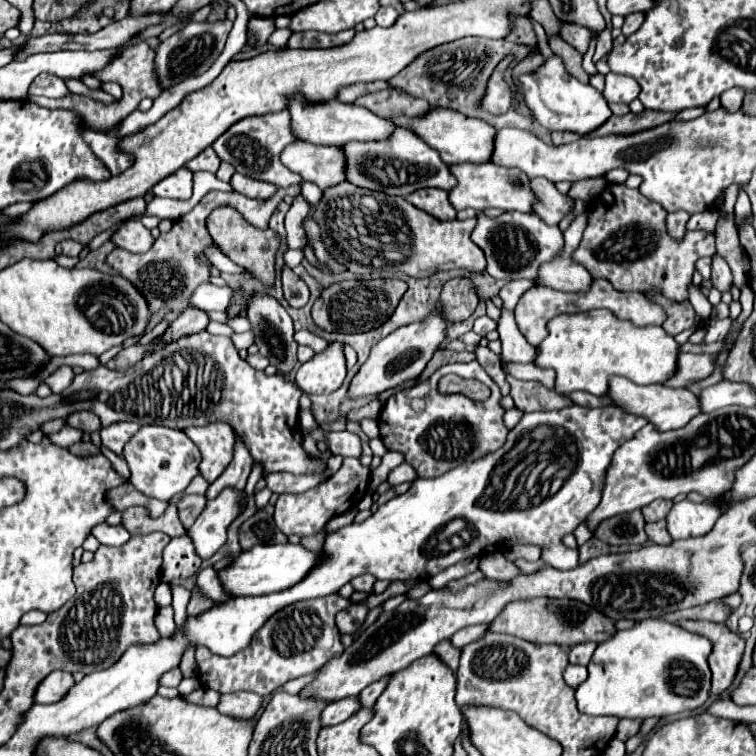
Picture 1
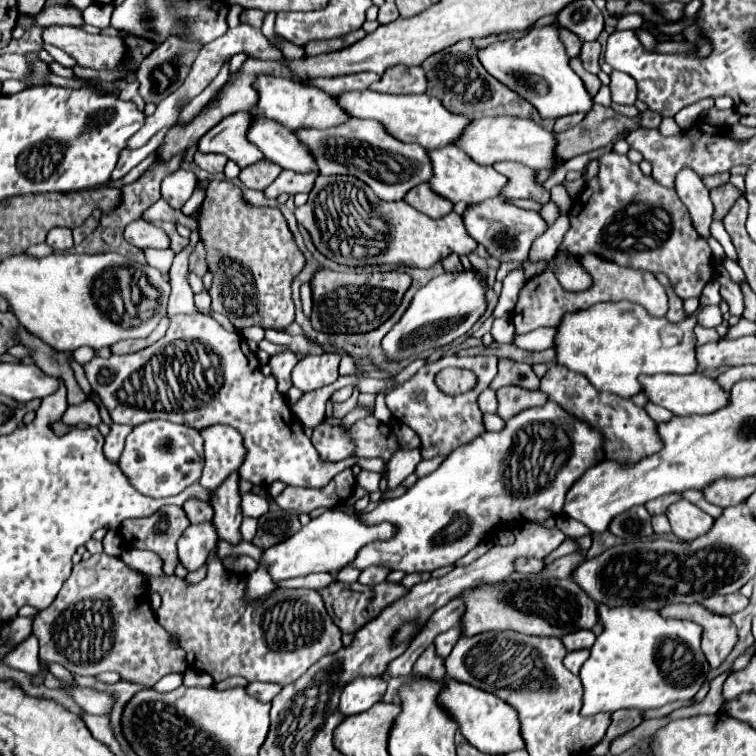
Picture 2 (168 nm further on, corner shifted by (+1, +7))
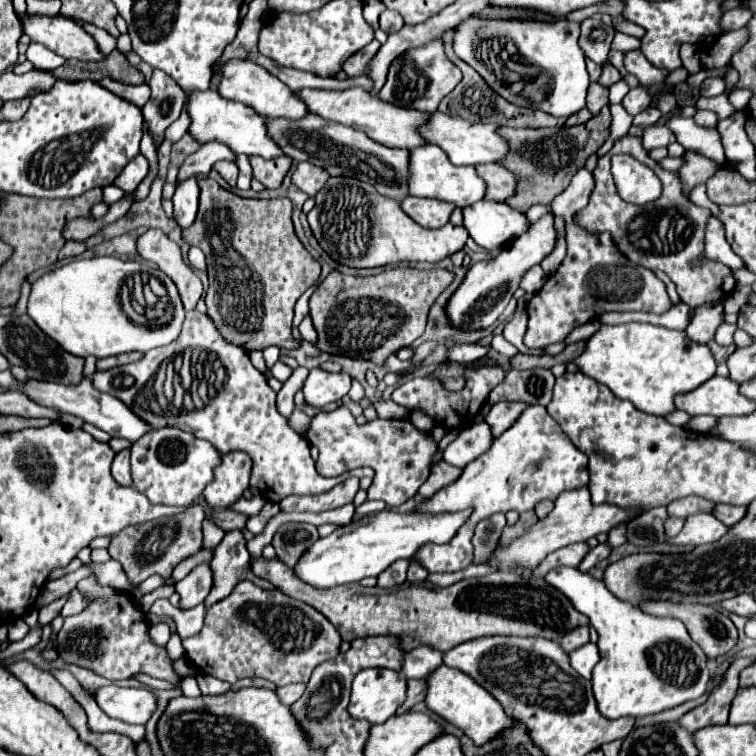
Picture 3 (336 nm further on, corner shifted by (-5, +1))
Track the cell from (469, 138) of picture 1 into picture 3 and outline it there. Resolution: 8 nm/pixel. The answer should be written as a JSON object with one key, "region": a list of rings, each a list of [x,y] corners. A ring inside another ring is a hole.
{"region":[[[350,87],[344,91],[324,91],[324,89],[302,89],[296,91],[298,97],[304,99],[306,107],[310,113],[322,115],[324,119],[330,119],[334,123],[342,123],[348,127],[354,127],[376,143],[382,143],[386,147],[400,147],[400,149],[412,149],[422,145],[422,137],[418,135],[418,127],[428,119],[426,113],[422,111],[412,111],[412,109],[402,109],[394,107],[392,103],[384,103],[380,97],[364,91],[362,87]]]}

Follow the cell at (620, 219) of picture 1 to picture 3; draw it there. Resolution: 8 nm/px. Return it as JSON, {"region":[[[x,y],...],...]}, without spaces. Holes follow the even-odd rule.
{"region":[[[628,135],[614,143],[614,147],[598,159],[598,167],[594,169],[596,189],[590,197],[590,203],[584,211],[578,213],[578,223],[586,227],[590,233],[608,231],[614,237],[618,249],[634,263],[642,263],[646,269],[660,269],[664,271],[676,285],[680,299],[696,309],[704,303],[720,301],[722,297],[734,291],[734,275],[722,263],[702,263],[696,267],[696,259],[702,255],[704,249],[704,233],[706,233],[706,219],[710,219],[710,211],[704,207],[694,205],[686,195],[682,195],[682,179],[678,179],[676,171],[662,169],[658,162],[650,158],[648,151],[642,147],[642,137]],[[616,153],[630,153],[645,165],[649,166],[662,179],[664,191],[662,197],[654,203],[644,207],[632,205],[620,199],[612,173],[610,173],[610,157]]]}

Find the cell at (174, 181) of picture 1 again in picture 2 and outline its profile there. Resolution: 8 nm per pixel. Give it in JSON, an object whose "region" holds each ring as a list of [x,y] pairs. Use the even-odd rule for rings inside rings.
{"region":[[[178,169],[176,173],[170,173],[162,181],[162,199],[170,203],[170,207],[180,209],[194,193],[196,187],[196,175],[186,169]]]}

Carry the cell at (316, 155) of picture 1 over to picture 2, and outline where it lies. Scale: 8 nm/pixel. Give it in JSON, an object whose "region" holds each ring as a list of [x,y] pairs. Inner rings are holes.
{"region":[[[256,115],[248,131],[248,139],[258,145],[264,157],[282,169],[292,169],[298,173],[320,173],[314,157],[308,153],[308,145],[300,145],[294,131],[284,129],[278,121]]]}

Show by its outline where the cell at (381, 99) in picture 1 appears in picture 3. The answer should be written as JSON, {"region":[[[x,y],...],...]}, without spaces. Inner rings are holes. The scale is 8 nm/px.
{"region":[[[436,39],[436,41],[430,41],[422,47],[412,47],[410,51],[406,51],[406,55],[400,55],[398,59],[394,59],[394,63],[390,65],[390,71],[388,71],[386,85],[382,87],[378,97],[382,101],[388,101],[398,107],[434,113],[438,109],[440,101],[450,91],[454,91],[454,87],[460,81],[462,81],[460,69],[446,57],[442,39]]]}

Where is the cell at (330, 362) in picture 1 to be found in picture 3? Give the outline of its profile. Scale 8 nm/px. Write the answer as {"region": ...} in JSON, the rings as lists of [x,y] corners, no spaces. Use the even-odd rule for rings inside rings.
{"region":[[[316,367],[304,381],[304,399],[312,407],[324,407],[340,401],[350,391],[350,383],[352,379],[348,373],[328,373]]]}

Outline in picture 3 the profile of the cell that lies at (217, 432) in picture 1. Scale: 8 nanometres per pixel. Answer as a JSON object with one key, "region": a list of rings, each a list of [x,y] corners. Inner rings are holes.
{"region":[[[234,451],[222,455],[222,463],[214,471],[214,479],[208,483],[208,487],[202,493],[206,503],[212,509],[228,509],[230,505],[234,505],[248,489],[250,469],[252,469],[252,459],[246,453]]]}

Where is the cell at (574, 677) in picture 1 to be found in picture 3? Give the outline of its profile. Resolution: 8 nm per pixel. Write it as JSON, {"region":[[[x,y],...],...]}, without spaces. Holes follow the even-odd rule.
{"region":[[[586,643],[586,647],[578,647],[578,651],[568,653],[570,665],[584,677],[590,679],[594,665],[598,663],[598,647],[594,643]]]}

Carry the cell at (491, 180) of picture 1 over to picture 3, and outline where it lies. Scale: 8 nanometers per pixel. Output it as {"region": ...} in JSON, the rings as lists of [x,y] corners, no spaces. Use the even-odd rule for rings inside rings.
{"region":[[[420,145],[410,149],[410,179],[408,179],[408,195],[414,197],[432,197],[440,201],[454,203],[456,207],[472,205],[484,197],[486,183],[476,175],[474,167],[456,167],[448,161],[448,157],[436,145]]]}

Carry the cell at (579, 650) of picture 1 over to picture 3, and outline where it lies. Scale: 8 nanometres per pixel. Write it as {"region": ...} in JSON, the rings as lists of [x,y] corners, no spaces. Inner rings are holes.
{"region":[[[576,627],[574,631],[570,631],[570,633],[566,633],[562,639],[560,639],[560,645],[562,645],[562,649],[566,651],[566,653],[570,653],[570,651],[574,651],[576,647],[580,647],[580,645],[584,645],[584,643],[588,643],[590,639],[588,639],[588,627]]]}

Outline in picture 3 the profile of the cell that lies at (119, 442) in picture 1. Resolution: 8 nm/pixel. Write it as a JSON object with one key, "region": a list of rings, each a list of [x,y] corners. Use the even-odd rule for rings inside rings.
{"region":[[[120,451],[116,457],[114,457],[114,463],[112,463],[112,477],[116,479],[116,483],[120,485],[132,485],[132,479],[130,479],[130,451]]]}

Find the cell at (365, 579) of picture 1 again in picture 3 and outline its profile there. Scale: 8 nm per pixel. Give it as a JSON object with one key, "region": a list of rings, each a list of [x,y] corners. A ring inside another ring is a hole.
{"region":[[[400,559],[398,563],[390,565],[386,571],[382,571],[382,575],[378,575],[378,587],[398,587],[406,581],[406,571],[408,571],[410,559]]]}

